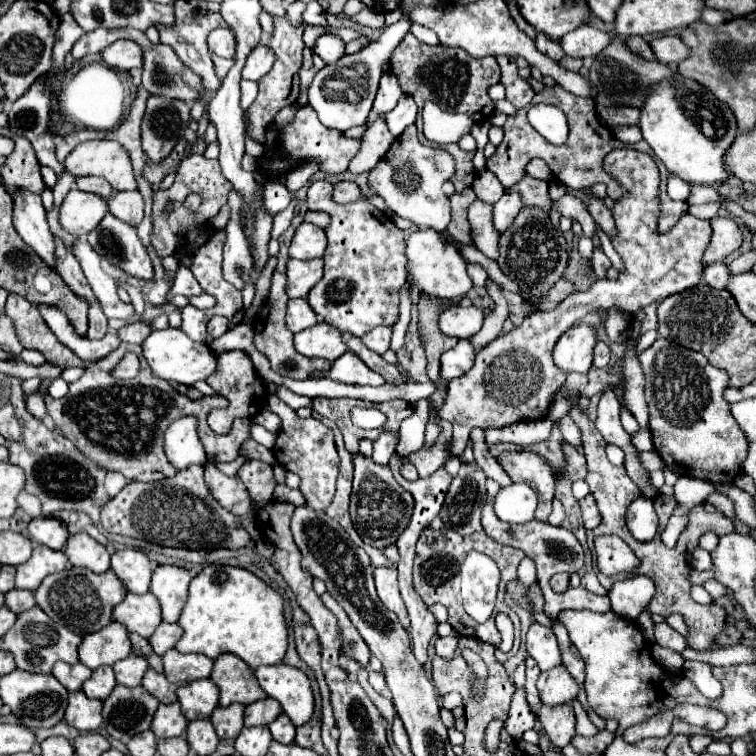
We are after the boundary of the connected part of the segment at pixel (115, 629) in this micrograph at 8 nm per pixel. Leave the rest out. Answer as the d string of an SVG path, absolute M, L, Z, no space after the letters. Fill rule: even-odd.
M116 620L110 622L104 630L84 636L78 650L80 662L92 670L104 664L114 664L116 660L130 656L130 652L132 648L130 648L128 630L124 624Z

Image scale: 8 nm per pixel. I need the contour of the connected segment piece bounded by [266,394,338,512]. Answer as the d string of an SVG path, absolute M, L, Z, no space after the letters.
M275 394L267 397L266 407L282 418L282 430L278 432L278 440L274 446L274 454L280 466L300 476L300 490L308 500L308 506L316 512L326 510L332 504L336 492L336 478L338 478L338 452L334 444L334 434L328 426L324 426L316 418L298 418L296 412L286 406Z

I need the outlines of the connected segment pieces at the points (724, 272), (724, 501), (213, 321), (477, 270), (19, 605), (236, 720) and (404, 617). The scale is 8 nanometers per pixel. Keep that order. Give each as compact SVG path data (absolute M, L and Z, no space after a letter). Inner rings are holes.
M716 262L716 264L706 266L704 276L702 276L702 280L706 284L710 284L712 288L726 288L728 278L730 278L730 270L728 270L728 264L724 264L724 262Z
M716 492L716 494L712 494L712 498L706 498L706 502L712 504L712 506L716 506L716 508L720 508L726 518L730 518L730 520L736 518L736 516L734 516L734 506L732 506L732 502L730 502L724 494L718 494L718 492Z
M212 316L210 318L210 322L208 322L208 334L212 338L222 336L226 330L228 330L228 320L226 318L220 318L220 316Z
M468 264L468 276L472 278L474 286L484 286L484 282L488 280L488 274L480 264Z
M14 588L14 590L10 590L10 592L6 594L6 602L4 602L4 604L6 604L12 612L22 614L22 612L30 610L32 606L36 606L36 602L34 602L34 592Z
M244 704L218 706L210 716L220 738L236 738L244 728Z
M376 568L374 570L374 580L376 580L376 590L380 600L384 602L384 606L388 606L388 610L392 610L404 628L410 628L410 618L404 606L404 600L400 598L400 590L398 590L398 582L396 582L396 568Z

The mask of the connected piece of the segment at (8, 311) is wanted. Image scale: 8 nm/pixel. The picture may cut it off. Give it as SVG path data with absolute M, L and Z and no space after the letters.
M10 294L4 306L4 314L12 318L16 336L24 348L40 350L50 364L56 364L60 368L82 364L82 360L76 358L72 350L68 350L60 340L56 340L56 336L48 330L42 316L38 314L36 306L24 296Z

